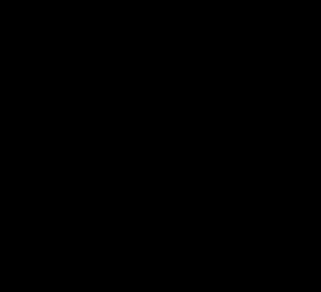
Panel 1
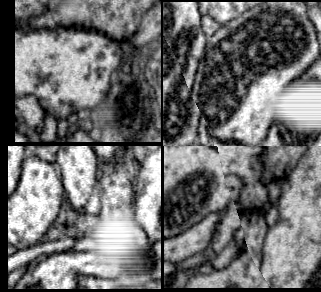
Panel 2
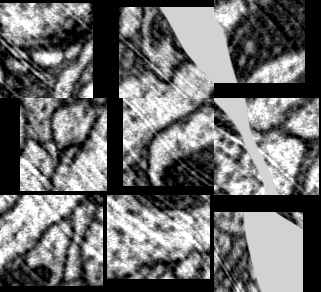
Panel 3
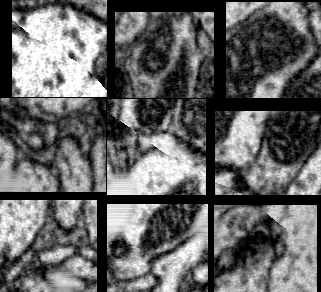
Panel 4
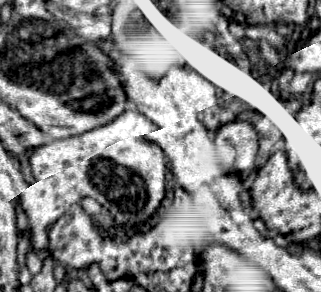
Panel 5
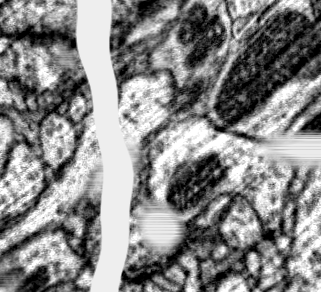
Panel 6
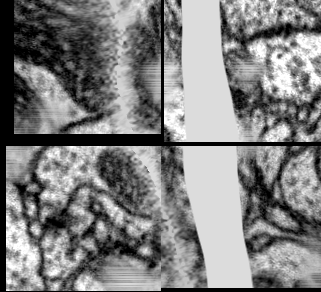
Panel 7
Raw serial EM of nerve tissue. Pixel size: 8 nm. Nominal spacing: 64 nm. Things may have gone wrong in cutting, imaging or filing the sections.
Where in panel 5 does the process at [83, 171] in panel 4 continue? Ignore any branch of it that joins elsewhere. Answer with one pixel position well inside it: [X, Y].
[234, 143]

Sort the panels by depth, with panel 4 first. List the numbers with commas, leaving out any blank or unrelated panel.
4, 2, 7, 6, 5, 3

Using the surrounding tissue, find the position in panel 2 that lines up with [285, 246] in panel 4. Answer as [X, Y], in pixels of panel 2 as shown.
[279, 212]

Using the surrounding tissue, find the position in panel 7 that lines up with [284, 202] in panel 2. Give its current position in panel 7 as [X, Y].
[24, 210]

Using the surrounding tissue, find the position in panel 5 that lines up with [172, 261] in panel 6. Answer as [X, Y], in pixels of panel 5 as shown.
[138, 277]

